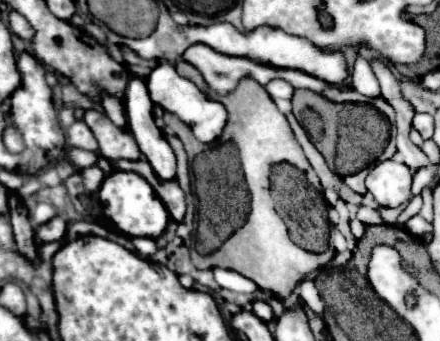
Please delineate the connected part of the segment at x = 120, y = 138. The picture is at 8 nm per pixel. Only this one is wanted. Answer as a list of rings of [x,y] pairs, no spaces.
[[[89,109],[89,111],[85,111],[83,121],[93,131],[93,135],[99,143],[99,155],[103,155],[105,159],[137,161],[141,157],[141,151],[137,147],[137,141],[133,139],[133,133],[117,129],[103,113]]]

